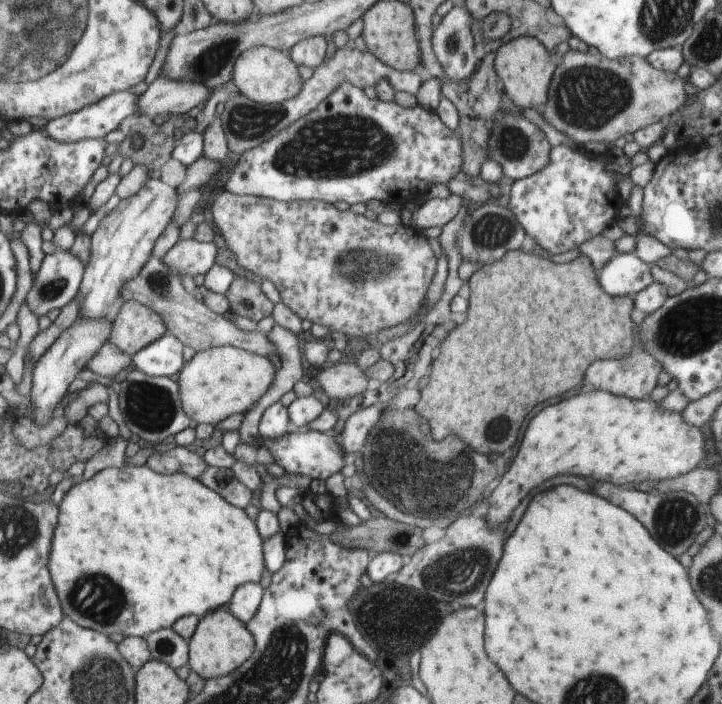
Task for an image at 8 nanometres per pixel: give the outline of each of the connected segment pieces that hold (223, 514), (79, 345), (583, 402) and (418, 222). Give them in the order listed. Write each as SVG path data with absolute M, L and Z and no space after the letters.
M122 465L118 468L101 470L92 478L76 483L65 494L60 502L60 518L57 520L57 528L53 533L49 572L52 574L53 584L56 586L57 595L60 597L61 604L64 607L65 616L69 616L83 627L108 636L110 634L123 634L125 637L144 638L154 631L172 627L182 616L194 614L202 617L204 614L212 613L220 607L226 607L234 591L240 585L259 583L265 567L262 545L263 540L257 529L257 524L246 515L244 509L230 504L217 492L206 487L200 480L194 477L190 478L183 472L168 475L160 474L146 465Z
M78 317L68 329L64 330L57 340L51 344L33 366L32 388L30 398L33 402L32 419L37 424L46 424L66 394L72 380L87 368L89 360L102 348L102 345L110 339L113 321L92 320L91 318Z
M582 392L572 398L560 400L558 404L542 408L530 422L524 438L520 442L517 456L508 472L501 474L491 486L486 496L490 508L486 515L487 525L497 527L510 520L512 511L520 501L544 480L560 474L576 474L594 480L606 480L612 484L640 484L646 480L666 480L690 472L706 460L706 438L704 431L684 421L682 412L671 412L660 406L660 401L649 398L630 400L614 396L610 392Z
M452 193L445 199L428 199L420 206L417 212L412 213L413 224L418 232L429 229L431 226L443 227L450 222L461 210L460 195Z

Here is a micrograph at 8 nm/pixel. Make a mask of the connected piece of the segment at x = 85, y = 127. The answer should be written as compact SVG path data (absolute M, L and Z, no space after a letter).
M131 91L115 92L113 95L105 96L98 103L81 108L80 111L58 117L47 122L44 132L54 140L72 142L84 139L104 139L104 136L114 129L118 129L120 122L128 116L132 116L139 108L139 95Z

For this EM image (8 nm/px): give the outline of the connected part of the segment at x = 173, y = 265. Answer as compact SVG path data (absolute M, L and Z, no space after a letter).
M180 239L160 260L178 275L190 274L194 277L205 275L211 269L216 260L216 250L213 242Z

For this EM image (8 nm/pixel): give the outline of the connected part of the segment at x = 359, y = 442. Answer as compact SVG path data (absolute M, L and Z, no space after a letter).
M368 402L347 419L340 436L340 444L346 454L352 456L362 452L368 435L378 424L382 413L383 410Z

